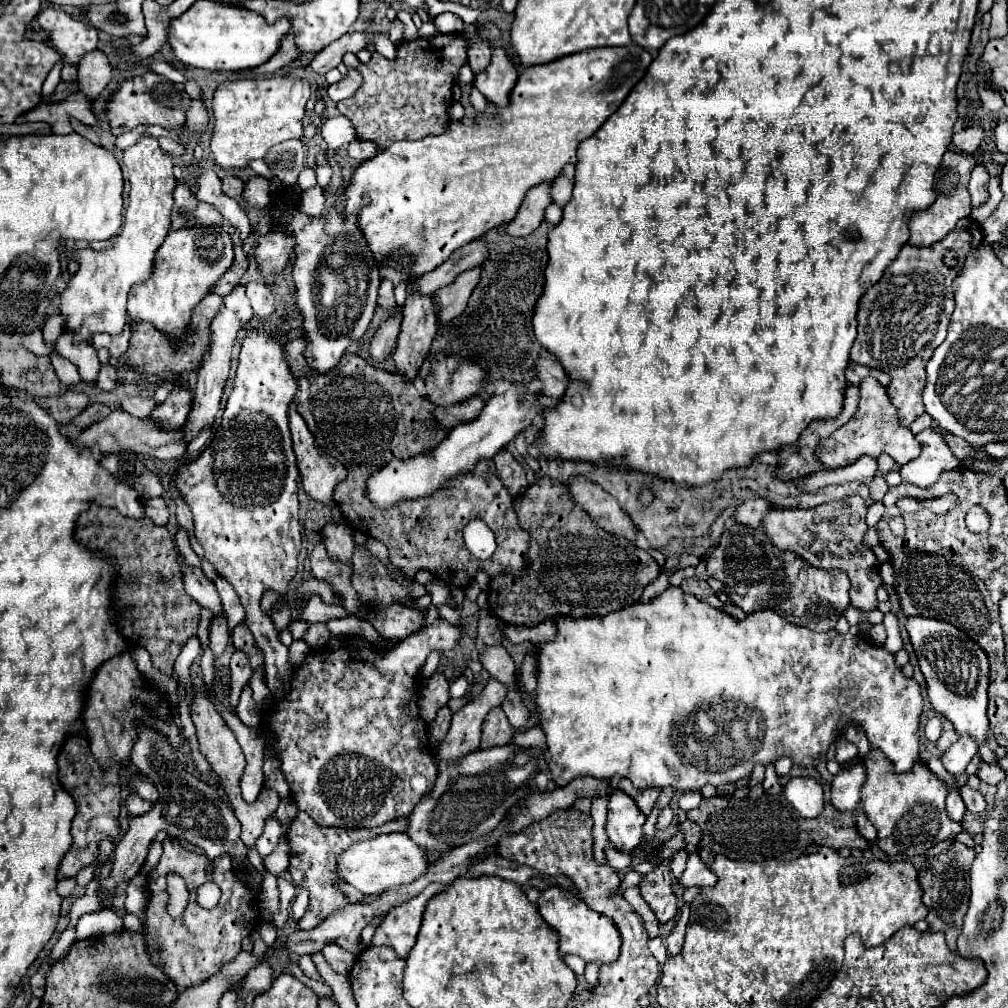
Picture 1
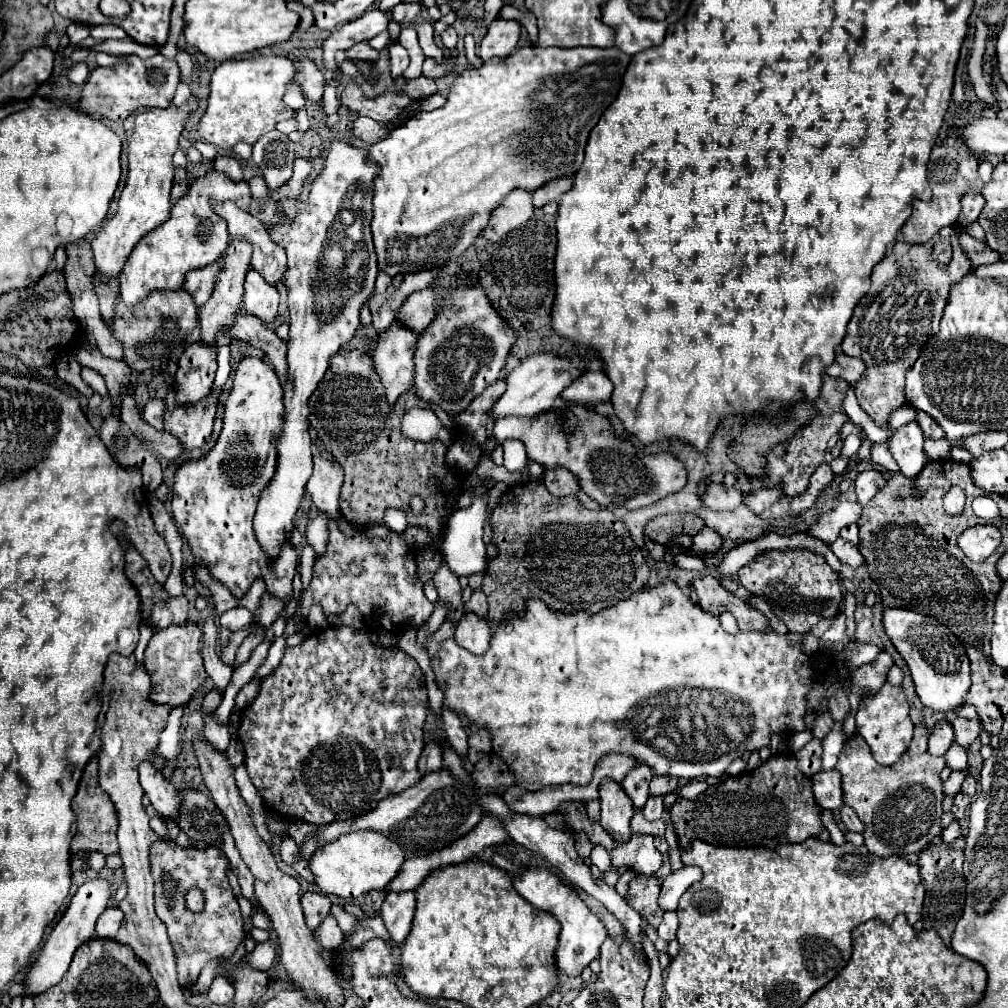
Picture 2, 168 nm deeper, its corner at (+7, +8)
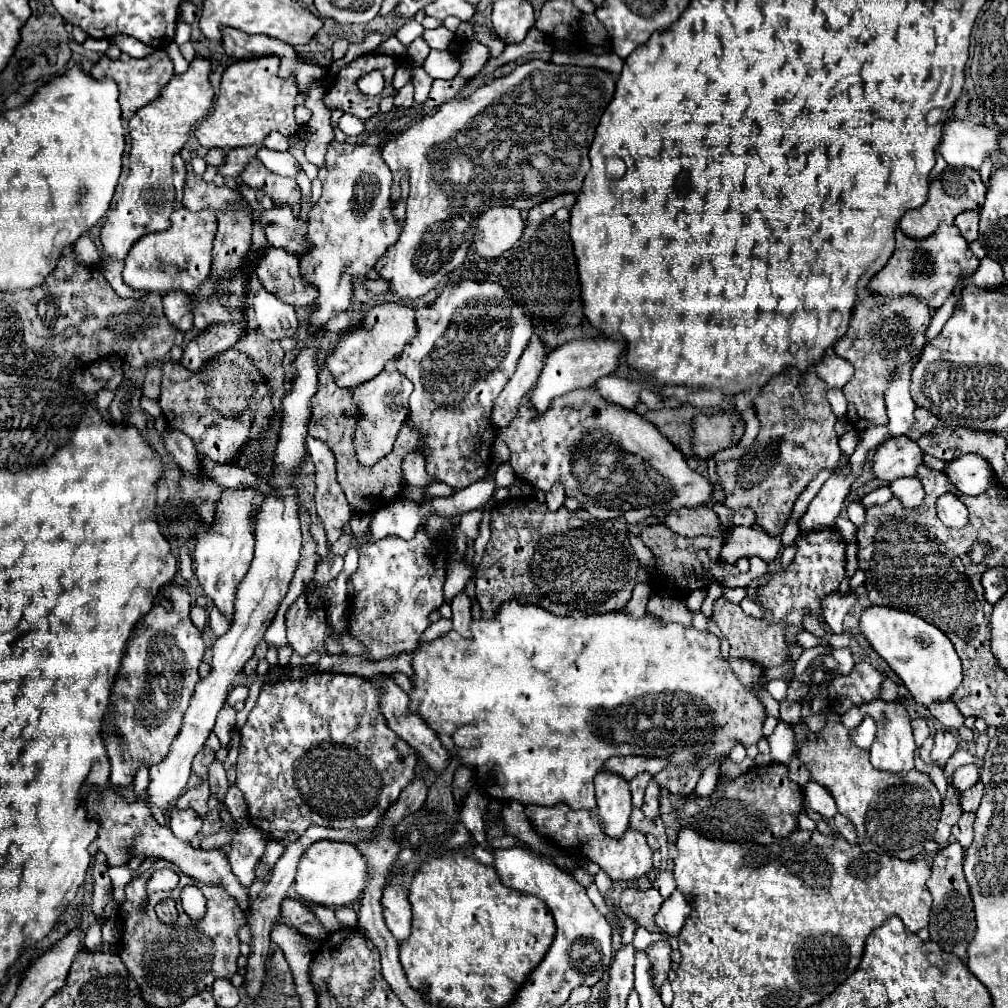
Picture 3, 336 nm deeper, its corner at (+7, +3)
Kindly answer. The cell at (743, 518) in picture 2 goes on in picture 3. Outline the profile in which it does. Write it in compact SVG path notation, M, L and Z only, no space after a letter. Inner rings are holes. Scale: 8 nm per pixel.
M699 506L697 510L687 510L687 508L673 510L663 518L663 524L671 532L679 536L689 536L689 538L701 536L701 534L713 536L717 532L723 532L723 536L727 538L731 532L731 528L725 528L719 524L719 518L715 516L711 506Z

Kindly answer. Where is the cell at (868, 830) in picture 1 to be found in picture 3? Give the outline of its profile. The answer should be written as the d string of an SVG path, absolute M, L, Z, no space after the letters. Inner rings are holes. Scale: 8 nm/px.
M837 814L835 818L833 818L833 824L835 824L835 828L837 828L837 832L849 842L849 844L857 844L857 834L855 834L855 826L845 818L845 816L841 816L841 814Z

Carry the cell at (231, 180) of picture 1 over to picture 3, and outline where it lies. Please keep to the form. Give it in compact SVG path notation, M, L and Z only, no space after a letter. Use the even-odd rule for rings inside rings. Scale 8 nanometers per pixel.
M245 146L245 148L235 148L235 150L227 150L227 158L225 164L219 168L219 174L225 178L239 178L241 172L245 170L245 166L249 164L251 158L255 158L255 150L259 150L259 146Z

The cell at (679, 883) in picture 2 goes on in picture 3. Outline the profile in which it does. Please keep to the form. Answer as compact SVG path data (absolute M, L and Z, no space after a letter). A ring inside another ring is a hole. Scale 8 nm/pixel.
M675 890L673 896L663 902L661 912L655 916L655 922L661 928L661 932L665 934L665 940L679 934L689 912L691 912L691 906L687 904L687 898L679 890Z

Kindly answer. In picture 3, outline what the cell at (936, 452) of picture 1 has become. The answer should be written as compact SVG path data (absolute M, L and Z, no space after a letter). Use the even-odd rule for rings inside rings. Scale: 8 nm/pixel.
M897 436L897 438L887 438L873 456L873 478L885 482L893 482L895 478L903 476L915 476L917 466L921 464L921 448L917 442L909 440L907 436Z

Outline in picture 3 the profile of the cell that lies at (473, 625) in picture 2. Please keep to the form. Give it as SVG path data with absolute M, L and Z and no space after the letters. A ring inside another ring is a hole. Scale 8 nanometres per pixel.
M459 592L453 602L451 602L451 610L453 610L453 630L459 632L463 638L471 638L469 632L469 624L471 624L471 600L465 592Z

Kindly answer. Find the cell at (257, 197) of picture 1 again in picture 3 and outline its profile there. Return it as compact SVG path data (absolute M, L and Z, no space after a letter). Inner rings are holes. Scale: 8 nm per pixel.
M187 208L175 210L171 214L169 230L145 234L133 244L133 248L125 258L125 270L123 270L125 284L135 290L147 290L157 294L165 294L171 290L195 292L209 278L215 232L217 232L217 218L213 210L199 210L199 212L189 212ZM175 244L183 244L183 256L177 256L177 260L169 260L175 258L175 254L179 254L175 252L177 248Z

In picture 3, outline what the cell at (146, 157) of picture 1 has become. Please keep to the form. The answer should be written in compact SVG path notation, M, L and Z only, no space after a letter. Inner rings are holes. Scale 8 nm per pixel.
M195 56L187 72L175 74L167 86L159 92L159 98L129 120L131 150L129 150L129 174L125 178L121 196L113 212L107 214L107 222L101 228L103 254L125 260L133 242L151 232L161 232L171 226L171 212L175 204L175 190L171 180L171 160L185 146L189 130L201 122L213 104L211 86L211 62L207 58Z

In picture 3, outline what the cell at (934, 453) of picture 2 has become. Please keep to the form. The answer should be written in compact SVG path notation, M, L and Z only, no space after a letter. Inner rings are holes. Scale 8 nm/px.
M939 426L933 432L923 434L917 440L917 444L923 450L923 454L931 454L945 462L951 462L961 454L969 454L969 452L979 454L991 462L999 478L1003 478L1007 470L1007 464L1003 460L1007 442L999 434L987 434L983 430L967 430L959 426L947 430L945 426Z

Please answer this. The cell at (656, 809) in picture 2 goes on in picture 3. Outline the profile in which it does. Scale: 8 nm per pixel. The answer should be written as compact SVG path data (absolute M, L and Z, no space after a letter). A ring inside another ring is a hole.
M651 778L649 786L647 786L647 790L645 790L645 802L643 802L641 810L643 810L645 816L651 818L651 820L659 818L659 786L657 786L657 782L655 782L653 778Z

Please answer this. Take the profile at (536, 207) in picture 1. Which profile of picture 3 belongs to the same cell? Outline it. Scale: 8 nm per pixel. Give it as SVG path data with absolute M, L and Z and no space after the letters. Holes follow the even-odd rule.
M497 206L479 216L475 230L475 250L483 258L497 258L505 250L513 248L525 230L521 212L513 206Z

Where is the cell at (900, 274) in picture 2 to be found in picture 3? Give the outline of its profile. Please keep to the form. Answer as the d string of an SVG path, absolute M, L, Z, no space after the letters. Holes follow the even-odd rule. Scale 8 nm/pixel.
M863 296L853 306L853 316L849 322L849 330L841 340L833 344L835 354L853 364L855 374L843 386L843 394L847 398L847 419L859 430L870 426L887 424L887 410L883 394L893 380L893 372L909 362L925 342L925 328L931 322L933 312L927 308L927 302L921 298L893 298L883 306L881 296ZM903 328L915 328L917 334L909 338Z

